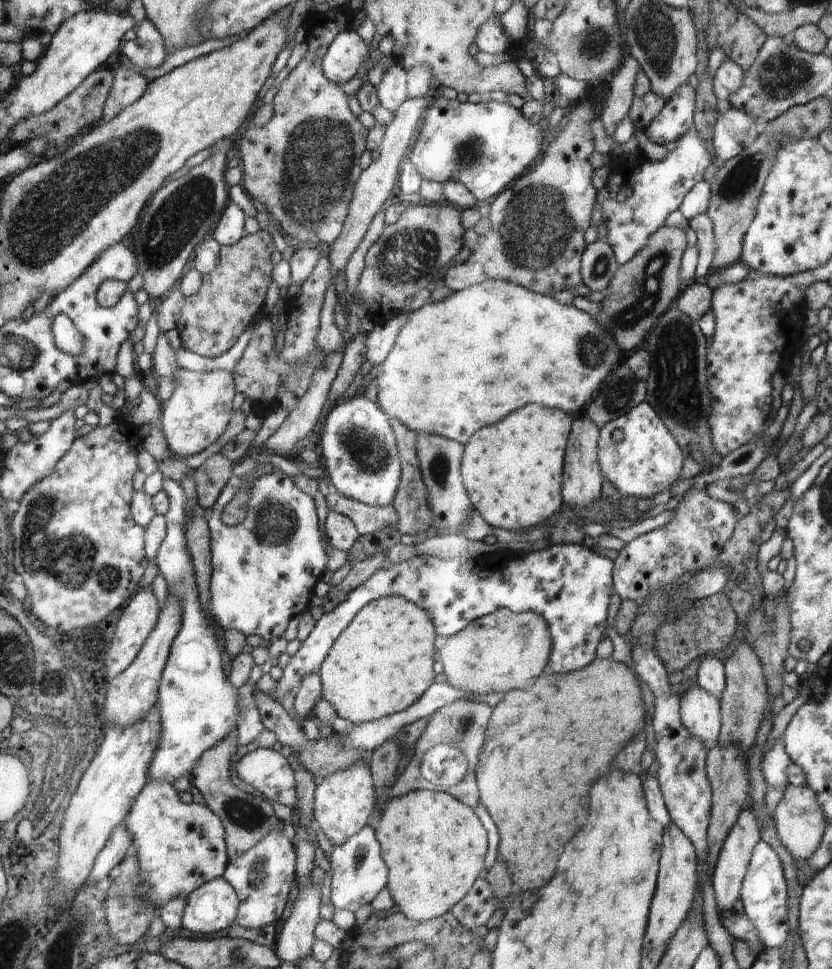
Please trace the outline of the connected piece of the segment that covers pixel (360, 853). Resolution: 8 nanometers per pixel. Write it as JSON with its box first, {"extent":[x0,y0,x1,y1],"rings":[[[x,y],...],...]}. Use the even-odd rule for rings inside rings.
{"extent":[327,825,390,913],"rings":[[[370,825],[362,828],[346,843],[334,845],[327,857],[333,870],[329,896],[336,909],[348,909],[355,913],[360,906],[370,904],[378,896],[378,892],[386,888],[386,880],[390,880],[390,869],[386,868],[382,845],[379,843],[376,830]]]}

